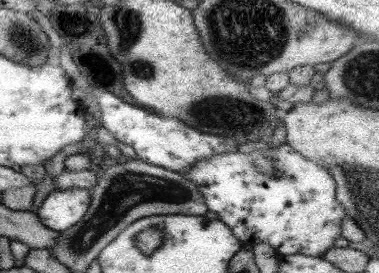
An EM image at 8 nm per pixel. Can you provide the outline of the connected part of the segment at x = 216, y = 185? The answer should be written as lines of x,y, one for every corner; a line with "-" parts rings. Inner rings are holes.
286,143
275,146
279,155
289,155
289,177
271,177
257,173
253,169
255,157
259,152
269,156
269,152
255,150
249,154
240,152
219,153
196,161
191,167
185,169
181,175
187,178
204,197
205,205
209,211
216,213
221,223
224,223
233,235
244,244
263,242
270,245
277,256
301,254
309,257
322,257
323,252
333,246
333,240
340,236
341,223
345,220
344,209
335,201
335,184
331,176
312,161
303,159
294,149

